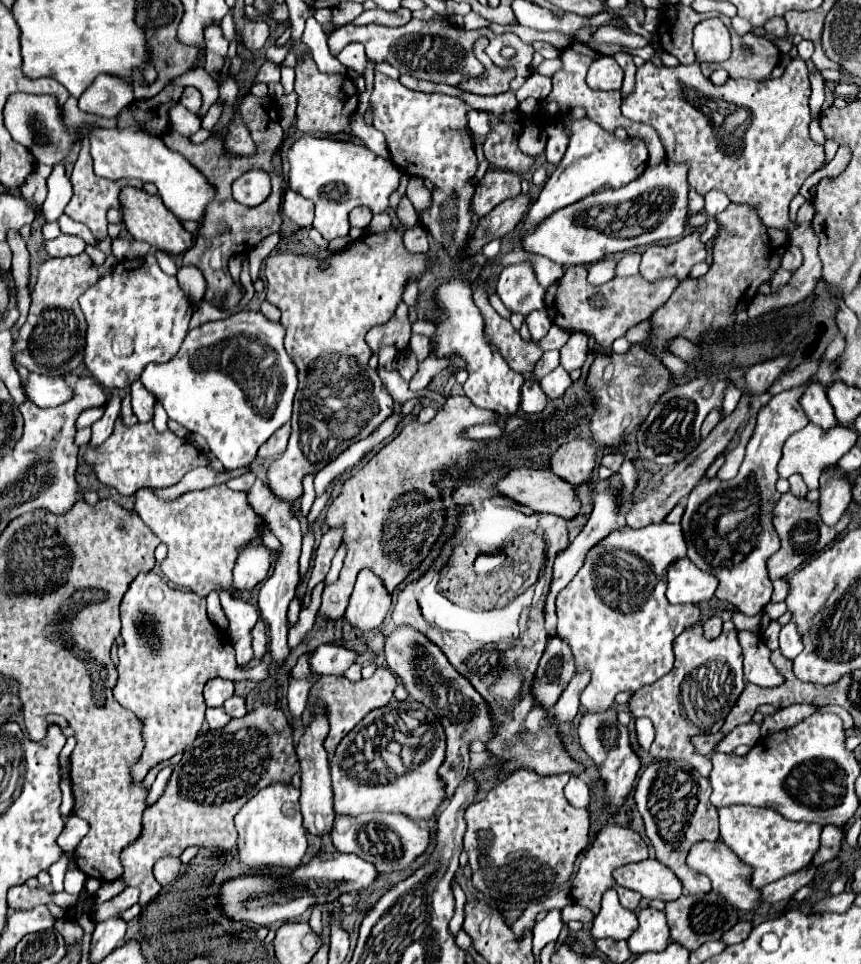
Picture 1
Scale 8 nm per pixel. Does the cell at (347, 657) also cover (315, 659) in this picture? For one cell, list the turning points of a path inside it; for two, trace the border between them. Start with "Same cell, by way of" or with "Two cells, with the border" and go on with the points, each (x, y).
Same cell, by way of (336, 667)

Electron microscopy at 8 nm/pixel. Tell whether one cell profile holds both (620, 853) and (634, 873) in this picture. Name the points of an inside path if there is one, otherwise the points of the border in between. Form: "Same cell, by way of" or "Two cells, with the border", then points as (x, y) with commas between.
Two cells, with the border (643, 897), (639, 892), (634, 892), (629, 888), (620, 886), (614, 880), (613, 871), (616, 868), (642, 862), (642, 860), (649, 858)

